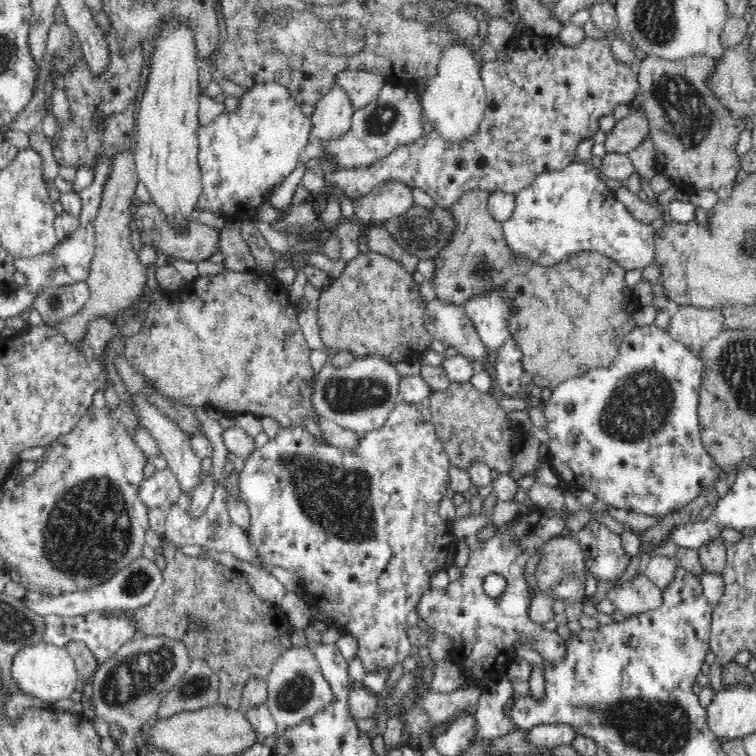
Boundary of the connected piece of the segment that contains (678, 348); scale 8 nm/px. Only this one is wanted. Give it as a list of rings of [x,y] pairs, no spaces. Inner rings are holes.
[[[652,325],[636,326],[631,329],[617,348],[617,355],[613,361],[602,369],[582,373],[581,376],[568,378],[558,387],[555,387],[549,400],[544,401],[543,413],[545,414],[545,430],[550,438],[549,457],[552,466],[561,476],[562,483],[576,484],[588,492],[592,492],[597,501],[604,502],[616,508],[640,512],[650,517],[660,518],[664,515],[674,514],[682,507],[690,504],[698,495],[708,491],[712,484],[720,478],[724,470],[708,453],[700,436],[700,425],[698,418],[699,391],[703,380],[704,365],[697,352],[689,349],[685,344],[674,340],[666,330]],[[568,404],[572,404],[573,410],[568,411]]]

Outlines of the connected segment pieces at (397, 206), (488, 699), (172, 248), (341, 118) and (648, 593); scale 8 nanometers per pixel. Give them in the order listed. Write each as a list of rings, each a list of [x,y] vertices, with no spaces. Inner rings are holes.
[[[388,179],[376,185],[367,195],[353,201],[354,214],[363,221],[380,223],[410,211],[412,189],[402,181]]]
[[[509,680],[484,683],[478,697],[476,707],[473,709],[478,717],[479,730],[475,733],[476,744],[478,740],[496,740],[502,736],[516,732],[510,723],[509,717],[504,715],[504,705],[513,695],[513,684]]]
[[[154,202],[142,203],[140,206],[134,208],[133,217],[140,233],[144,232],[144,234],[147,234],[150,242],[152,242],[152,246],[166,259],[184,259],[185,261],[197,264],[208,260],[213,253],[220,252],[220,232],[218,232],[218,229],[200,223],[197,218],[188,220],[184,228],[180,228],[181,231],[177,232],[172,227],[172,224],[168,223],[164,211],[160,211],[160,208]]]
[[[334,84],[314,106],[311,135],[320,140],[342,136],[351,127],[354,111],[344,87]]]
[[[638,573],[633,580],[608,590],[607,598],[626,616],[632,616],[662,606],[663,589],[658,588],[645,573]]]

